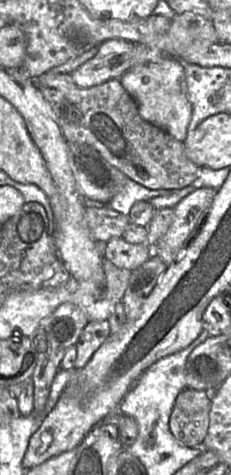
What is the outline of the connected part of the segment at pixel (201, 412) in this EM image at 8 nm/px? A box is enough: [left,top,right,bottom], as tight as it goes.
[169,389,211,447]

